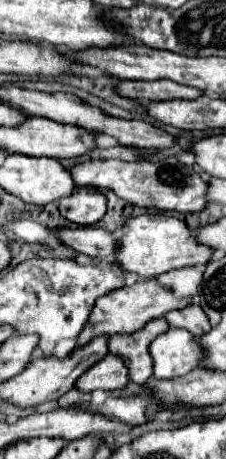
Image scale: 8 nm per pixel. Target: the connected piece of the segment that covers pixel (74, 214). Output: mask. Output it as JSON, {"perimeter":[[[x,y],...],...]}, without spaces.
{"perimeter":[[[77,187],[65,199],[59,199],[59,211],[65,219],[81,225],[95,225],[107,209],[105,195],[95,187]]]}

